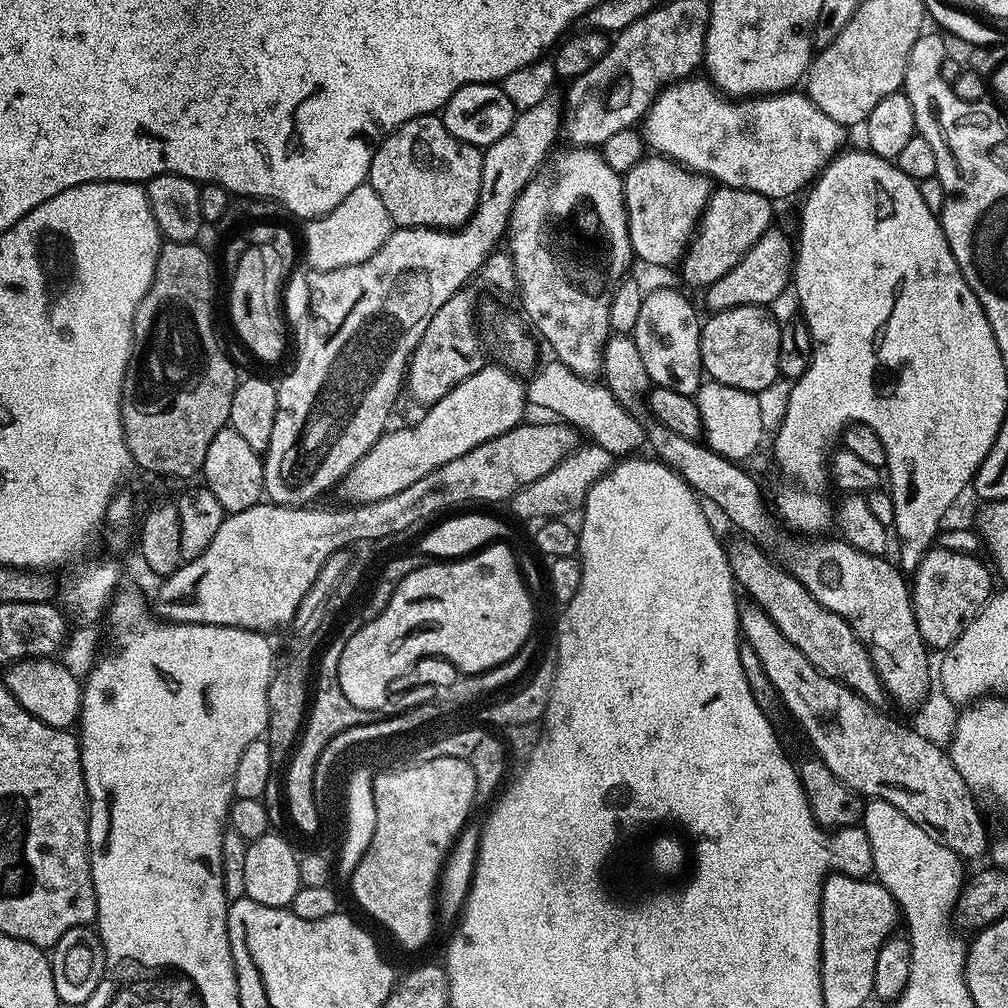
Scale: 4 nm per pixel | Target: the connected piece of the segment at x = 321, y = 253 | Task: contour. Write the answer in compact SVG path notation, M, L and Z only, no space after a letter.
M365 182L354 186L334 210L330 210L318 220L307 221L304 232L304 248L308 251L308 268L314 272L329 272L344 266L354 266L366 262L386 242L394 225L382 198Z

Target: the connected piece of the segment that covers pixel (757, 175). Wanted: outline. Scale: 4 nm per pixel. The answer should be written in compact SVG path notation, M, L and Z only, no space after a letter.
M696 79L677 80L660 89L643 117L642 136L653 153L703 174L717 185L745 188L779 202L783 196L792 196L800 187L803 189L844 146L845 125L822 114L803 91L785 90L775 94L756 94L751 98L729 98L711 79Z

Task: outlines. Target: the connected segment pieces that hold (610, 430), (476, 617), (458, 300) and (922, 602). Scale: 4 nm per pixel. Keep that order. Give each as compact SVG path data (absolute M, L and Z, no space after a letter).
M554 360L550 363L548 372L544 372L544 378L548 374L548 384L529 384L526 388L527 401L532 403L544 410L548 410L558 416L561 421L571 427L576 428L581 433L588 432L591 436L591 441L602 446L603 449L611 453L613 456L626 456L635 452L636 448L641 445L644 446L647 443L647 429L645 425L640 424L630 413L625 409L615 398L609 389L602 384L598 386L592 384L593 381L580 377L576 372L570 370L565 364L560 361Z
M495 542L463 558L449 559L447 562L429 562L420 570L414 570L410 574L406 574L406 578L402 578L402 582L394 590L394 598L390 598L390 602L382 610L382 614L378 614L376 620L365 622L362 628L346 642L341 661L338 662L338 682L342 686L342 694L346 694L346 698L355 708L361 708L372 714L375 713L375 708L382 707L384 699L390 696L390 685L394 682L396 672L400 672L400 668L404 668L404 664L412 664L412 660L416 660L416 656L420 656L420 652L436 652L441 660L448 660L452 663L457 673L460 674L464 674L464 672L472 672L472 674L490 672L507 665L504 663L527 642L528 635L532 632L532 600L527 596L528 588L524 585L523 578L520 577L516 556L507 548L506 544Z
M454 293L449 300L437 308L430 318L430 326L426 326L426 334L418 342L418 346L412 351L412 359L408 362L406 373L407 391L412 391L412 396L423 406L437 404L445 394L454 386L458 386L466 378L470 378L480 368L485 367L486 358L477 351L476 336L473 336L472 320L470 319L470 296Z
M943 546L930 547L915 568L916 578L911 579L910 591L920 637L929 649L947 650L992 599L993 573L988 573L969 553Z

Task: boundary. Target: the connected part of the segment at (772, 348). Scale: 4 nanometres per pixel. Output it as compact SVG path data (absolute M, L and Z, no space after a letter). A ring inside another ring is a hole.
M751 304L730 310L714 312L703 321L700 330L700 363L713 381L738 390L757 394L771 386L780 376L778 350L781 325L771 316L767 307Z

